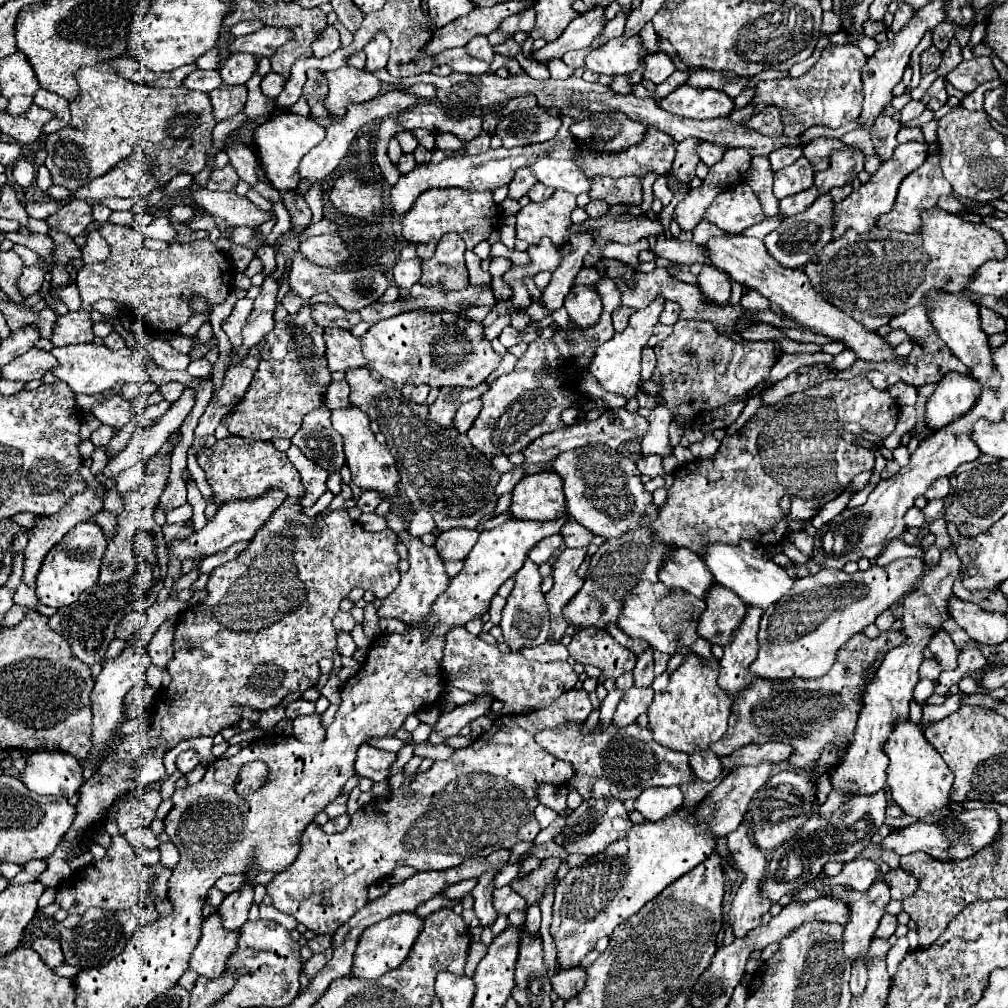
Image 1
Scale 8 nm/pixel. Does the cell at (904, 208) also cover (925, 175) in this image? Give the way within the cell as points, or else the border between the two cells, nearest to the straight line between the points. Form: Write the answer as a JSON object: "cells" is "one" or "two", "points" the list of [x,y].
{"cells":"one","points":[[917,194]]}

